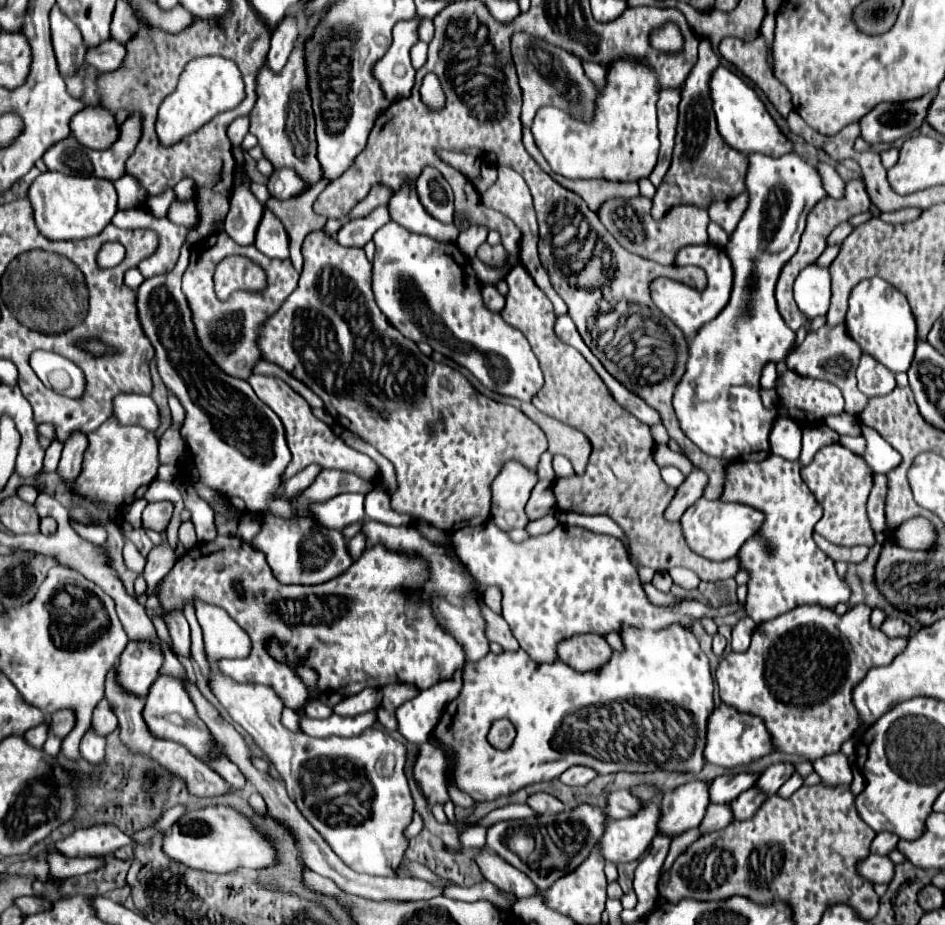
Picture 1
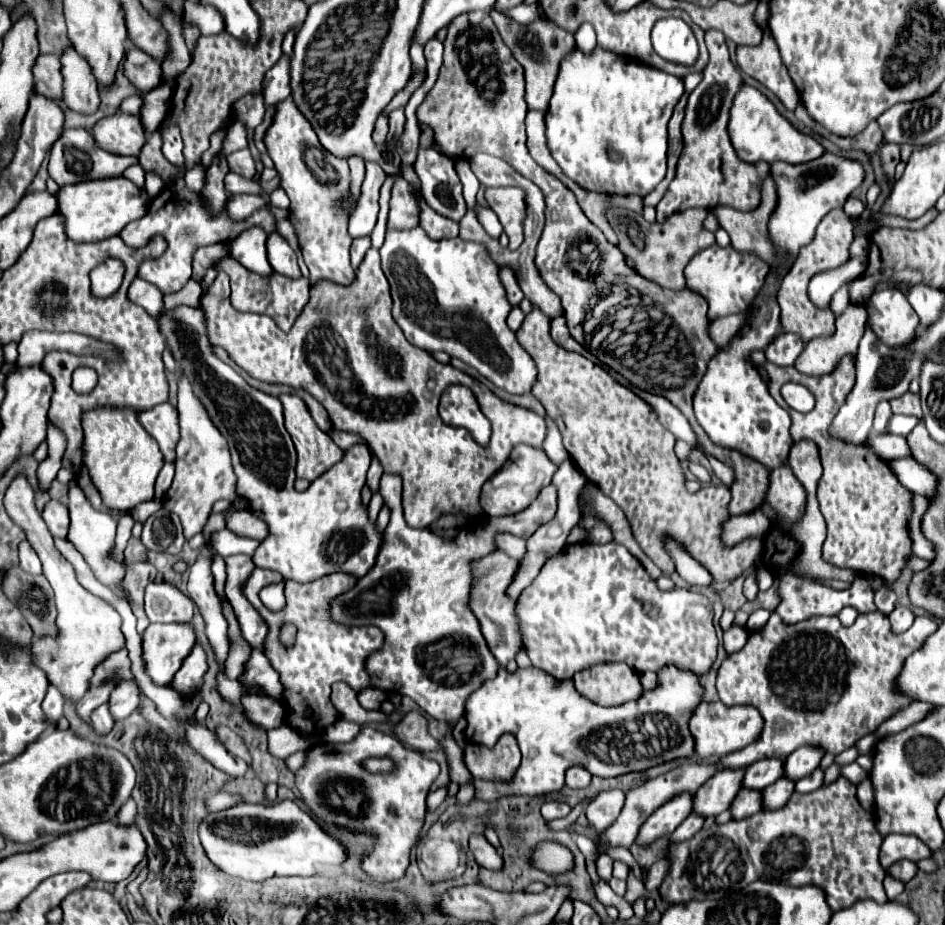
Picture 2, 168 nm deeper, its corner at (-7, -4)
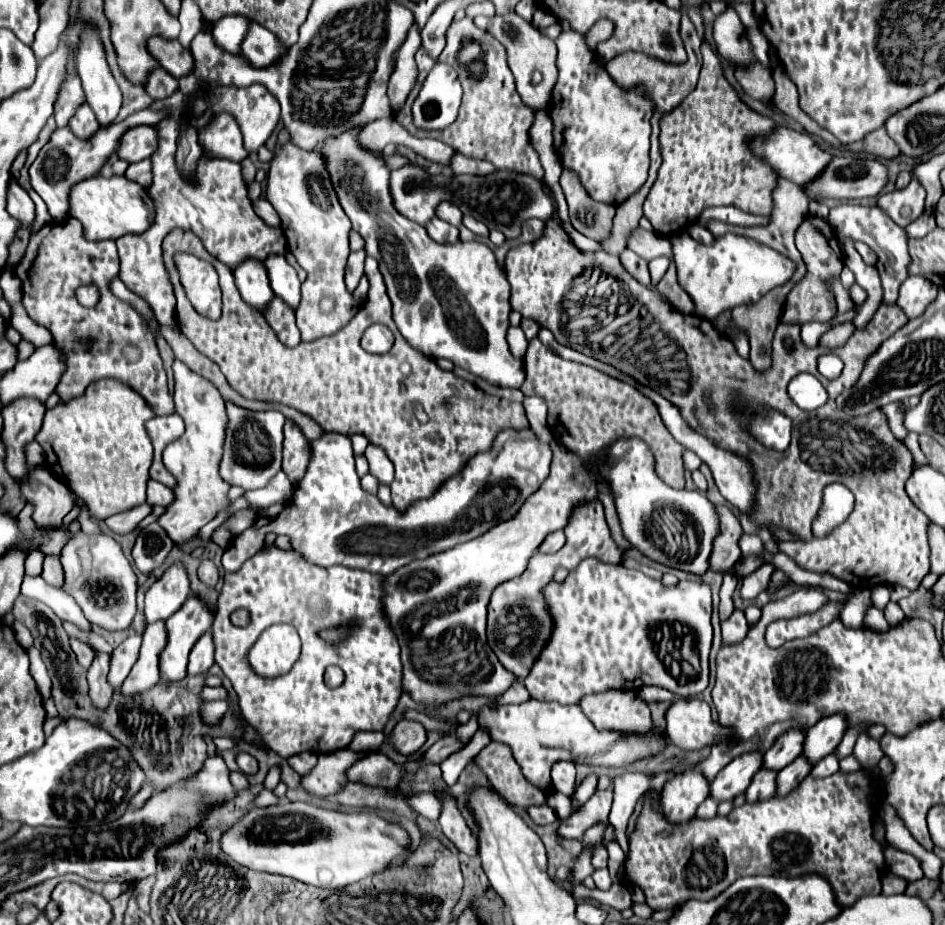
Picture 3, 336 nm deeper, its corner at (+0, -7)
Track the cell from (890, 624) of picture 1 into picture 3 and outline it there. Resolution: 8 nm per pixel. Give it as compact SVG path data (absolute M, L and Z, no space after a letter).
M889 602L883 612L885 612L885 618L887 618L887 622L889 622L891 626L893 626L893 624L899 624L899 622L905 618L905 614L903 614L903 610L899 608L897 602Z

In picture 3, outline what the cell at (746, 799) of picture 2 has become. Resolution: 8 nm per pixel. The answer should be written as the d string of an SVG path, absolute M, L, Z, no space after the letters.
M759 770L753 780L751 786L747 788L747 802L757 802L763 798L771 798L771 794L775 794L775 774L777 770Z

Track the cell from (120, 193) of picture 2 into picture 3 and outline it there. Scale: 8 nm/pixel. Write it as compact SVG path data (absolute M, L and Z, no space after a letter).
M91 176L73 186L73 206L69 194L69 216L77 218L83 224L85 238L89 240L117 240L125 234L141 234L153 222L153 208L145 202L145 188L125 176Z

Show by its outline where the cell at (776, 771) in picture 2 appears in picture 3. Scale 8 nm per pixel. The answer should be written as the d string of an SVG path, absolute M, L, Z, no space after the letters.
M789 730L787 734L779 736L775 740L775 746L771 746L771 750L765 752L763 768L781 770L783 766L791 764L803 752L805 734L807 734L807 730Z

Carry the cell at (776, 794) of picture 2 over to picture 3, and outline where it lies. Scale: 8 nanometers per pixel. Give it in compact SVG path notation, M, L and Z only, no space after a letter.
M803 754L797 756L795 762L791 762L789 766L785 766L779 772L779 776L777 776L777 794L789 794L803 778L809 776L811 770L813 770L813 764L809 764Z

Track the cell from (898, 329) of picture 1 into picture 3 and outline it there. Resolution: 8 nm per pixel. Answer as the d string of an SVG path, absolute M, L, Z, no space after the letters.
M843 204L843 206L835 206L829 212L829 226L833 220L833 230L837 238L851 238L855 242L865 242L875 254L877 254L877 270L881 274L881 282L883 282L883 302L895 302L899 296L899 286L907 280L909 272L909 264L911 264L911 256L907 250L907 232L905 228L897 226L879 206L855 206L855 204Z

